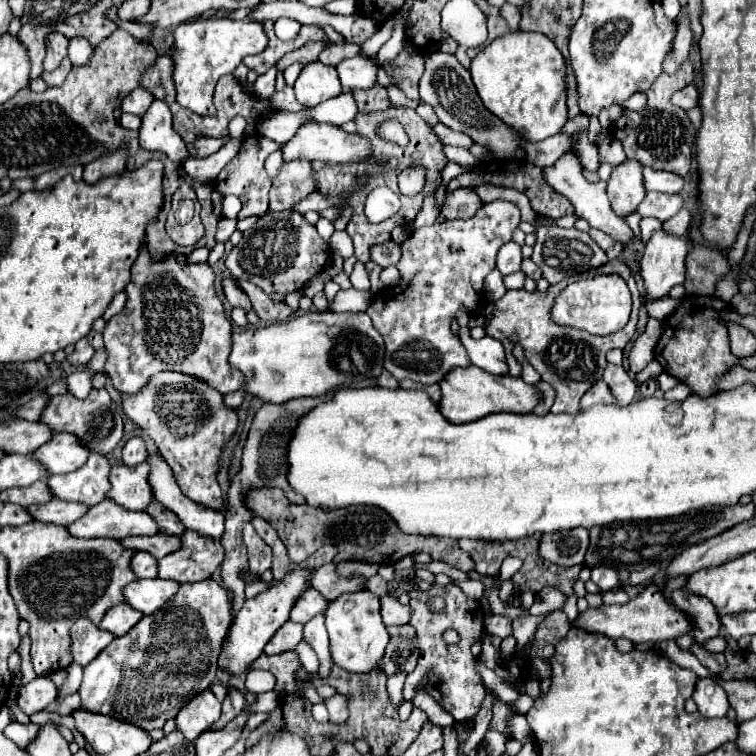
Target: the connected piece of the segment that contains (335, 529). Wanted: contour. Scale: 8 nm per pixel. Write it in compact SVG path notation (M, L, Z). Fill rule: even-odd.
M253 488L247 494L247 506L253 512L255 518L263 518L269 522L281 542L285 544L289 558L293 562L307 560L315 550L319 550L323 544L335 544L337 546L337 560L365 560L375 564L395 564L397 560L415 554L415 552L427 552L433 560L447 562L451 566L457 566L463 572L473 570L473 560L451 544L449 538L433 538L433 536L411 536L403 534L397 524L391 520L389 514L385 514L381 508L375 506L349 506L341 510L323 512L319 508L311 508L307 504L291 504L281 488Z

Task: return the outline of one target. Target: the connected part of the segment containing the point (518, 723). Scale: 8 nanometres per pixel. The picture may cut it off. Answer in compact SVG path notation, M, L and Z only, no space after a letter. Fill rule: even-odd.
M521 714L511 716L511 720L509 720L509 730L511 730L511 738L515 738L515 740L519 740L519 742L523 742L523 744L533 740L533 736L531 736L531 732L529 732L527 718L521 716Z

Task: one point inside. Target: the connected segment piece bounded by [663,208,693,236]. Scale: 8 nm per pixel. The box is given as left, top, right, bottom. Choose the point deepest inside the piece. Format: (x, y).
(679, 225)

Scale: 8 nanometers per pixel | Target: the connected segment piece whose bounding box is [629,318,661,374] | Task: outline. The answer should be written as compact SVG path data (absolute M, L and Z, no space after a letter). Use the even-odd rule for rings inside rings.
M649 318L647 330L635 340L635 344L629 352L629 370L633 374L641 372L653 360L653 350L657 346L659 336L661 336L661 322L655 318Z

